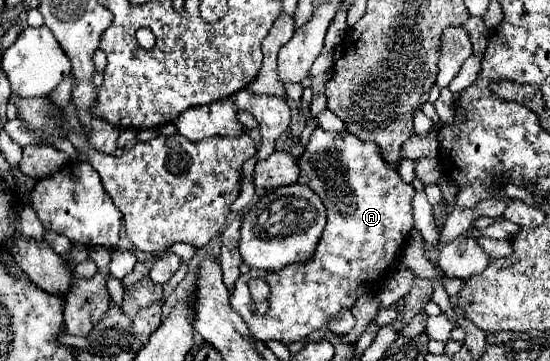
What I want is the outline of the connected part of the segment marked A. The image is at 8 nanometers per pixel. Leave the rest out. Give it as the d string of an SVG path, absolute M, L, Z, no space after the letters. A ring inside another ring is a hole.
M316 129L310 135L306 151L298 159L298 183L308 185L322 199L328 211L328 223L318 241L316 253L304 263L292 263L280 271L252 269L240 275L230 297L234 311L246 321L254 339L292 343L302 341L314 331L328 331L334 315L352 309L356 299L376 293L384 277L396 267L396 259L414 227L412 197L414 187L402 183L380 155L374 143L364 143L352 133L332 133ZM262 277L270 285L268 313L252 313L248 279Z

